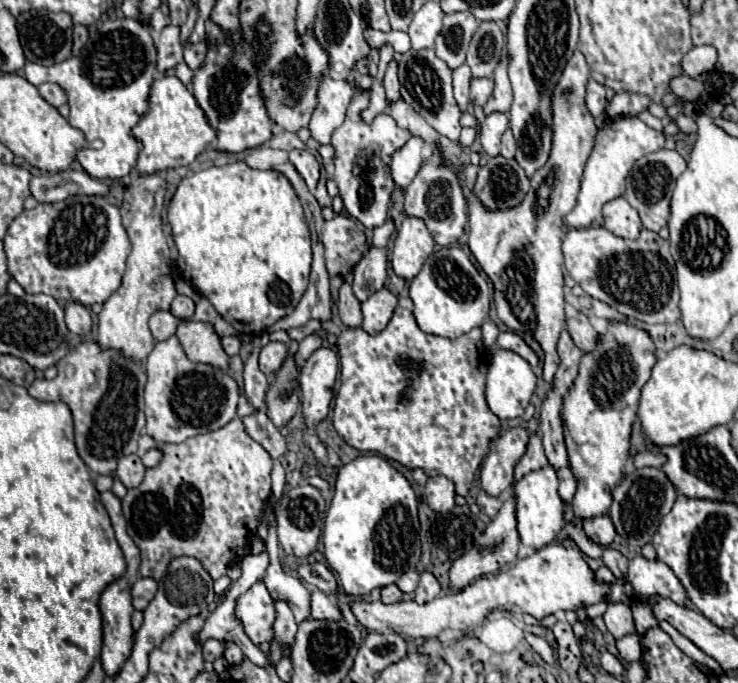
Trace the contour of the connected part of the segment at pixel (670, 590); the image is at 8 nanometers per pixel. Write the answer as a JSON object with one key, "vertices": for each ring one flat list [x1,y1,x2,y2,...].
{"vertices":[[634,556,630,560,630,568,626,574,626,580,632,584,634,592,640,598,670,598,672,602,686,606,688,594,684,592,684,586,680,580,676,580,676,574,668,564,660,560,646,560,644,556]]}

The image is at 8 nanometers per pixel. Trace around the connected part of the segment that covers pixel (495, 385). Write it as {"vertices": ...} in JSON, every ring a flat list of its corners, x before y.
{"vertices":[[500,350,494,354,490,368,488,368,488,376,486,376,486,402,488,402,488,408,500,420,522,416,534,394,534,388,536,388,536,376,524,358,520,358,518,354,510,350]]}

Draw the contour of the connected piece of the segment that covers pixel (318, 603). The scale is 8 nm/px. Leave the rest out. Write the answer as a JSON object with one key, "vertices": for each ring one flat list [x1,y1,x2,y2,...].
{"vertices":[[318,590,310,594,310,618,318,620,338,620,340,610]]}

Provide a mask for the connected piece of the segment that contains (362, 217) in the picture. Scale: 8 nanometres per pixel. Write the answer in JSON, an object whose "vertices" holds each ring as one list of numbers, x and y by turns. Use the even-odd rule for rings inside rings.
{"vertices":[[368,92,354,98,354,102,348,108,344,124,332,134,332,146,336,148,336,158,334,158,336,182,340,180,338,188,340,188,340,196,344,198,344,208,366,230,374,230,386,222,390,194,394,190,394,180,388,170,390,156,410,138,410,132,398,128,394,118,386,114,380,114,372,124,364,124,358,118,358,114,366,106,368,106],[356,156,358,156,358,164,356,164],[340,176,350,176,350,178,340,178]]}

